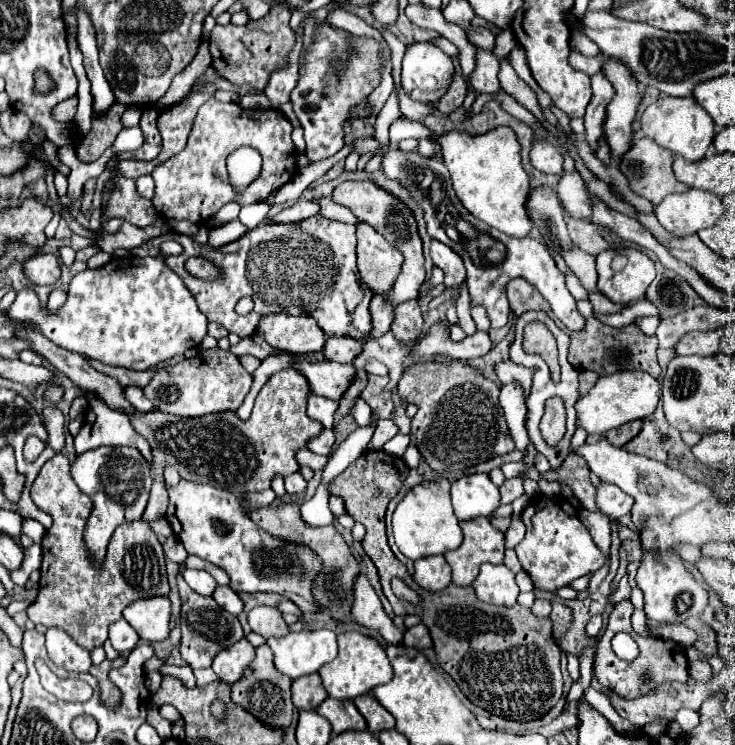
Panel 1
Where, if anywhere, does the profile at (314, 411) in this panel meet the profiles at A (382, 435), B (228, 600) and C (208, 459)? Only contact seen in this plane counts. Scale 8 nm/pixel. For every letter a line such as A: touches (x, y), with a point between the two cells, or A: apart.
A: apart
B: apart
C: touches (310, 416)

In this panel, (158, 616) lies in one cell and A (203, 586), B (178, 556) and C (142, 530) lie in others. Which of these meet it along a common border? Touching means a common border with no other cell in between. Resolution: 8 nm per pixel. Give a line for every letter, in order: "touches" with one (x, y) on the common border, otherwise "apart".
A: apart
B: apart
C: touches (141, 597)

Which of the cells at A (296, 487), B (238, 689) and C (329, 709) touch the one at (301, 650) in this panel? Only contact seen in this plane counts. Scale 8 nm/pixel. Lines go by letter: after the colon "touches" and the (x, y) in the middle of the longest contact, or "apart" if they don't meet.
A: apart
B: touches (275, 666)
C: apart

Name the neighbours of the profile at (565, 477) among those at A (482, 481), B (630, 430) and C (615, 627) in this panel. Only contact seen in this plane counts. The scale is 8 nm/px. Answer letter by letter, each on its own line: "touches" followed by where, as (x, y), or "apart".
A: apart
B: apart
C: apart

